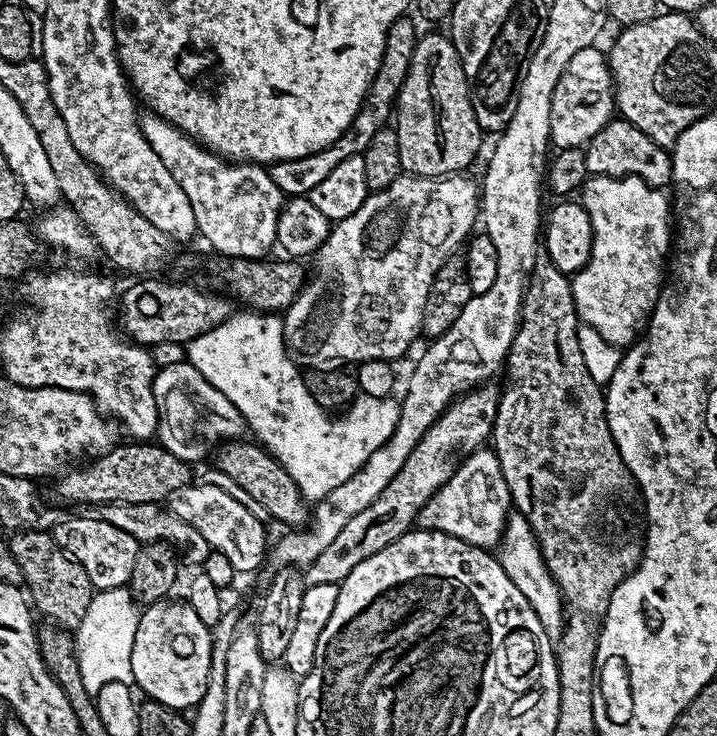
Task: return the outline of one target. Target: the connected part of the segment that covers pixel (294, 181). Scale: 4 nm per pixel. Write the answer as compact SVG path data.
M408 14L402 15L390 26L386 34L386 46L382 50L382 62L370 82L358 114L352 120L352 126L344 131L333 144L314 154L293 160L280 160L271 165L270 171L274 186L278 186L278 190L282 190L285 197L307 196L310 190L314 190L314 186L318 186L318 182L322 182L322 178L326 178L326 174L330 174L330 170L334 170L334 166L338 166L338 162L346 162L346 158L363 156L366 146L370 146L370 138L374 138L378 130L389 127L394 116L396 100L402 90L402 82L406 82L406 74L414 58L418 39L417 21L415 19L412 21L410 17L411 15Z

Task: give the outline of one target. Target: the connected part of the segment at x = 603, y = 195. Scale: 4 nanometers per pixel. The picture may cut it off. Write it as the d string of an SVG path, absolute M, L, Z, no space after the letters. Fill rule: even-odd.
M589 175L583 188L579 189L578 201L589 215L593 246L592 256L584 268L571 277L576 312L581 321L598 330L606 342L624 350L635 344L647 328L648 317L664 287L666 265L674 244L674 212L670 207L670 196L667 191L652 188L637 176Z

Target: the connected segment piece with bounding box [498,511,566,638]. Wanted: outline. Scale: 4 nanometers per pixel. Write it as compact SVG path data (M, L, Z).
M513 511L509 515L507 524L504 525L504 535L498 545L498 559L502 570L506 570L510 582L514 582L514 586L518 586L522 594L526 594L546 634L553 638L559 637L566 623L566 600L559 584L548 573L548 565L544 562L544 555L540 553L540 543L537 542L531 526L520 512Z

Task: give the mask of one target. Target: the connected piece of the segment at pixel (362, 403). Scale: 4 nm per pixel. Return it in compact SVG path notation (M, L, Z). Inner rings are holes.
M240 310L230 317L226 322L222 322L218 326L214 326L214 330L210 330L206 334L202 334L198 338L194 338L186 346L186 360L195 366L199 374L206 378L210 385L217 387L222 394L226 394L226 398L230 398L230 402L234 402L234 406L242 414L245 425L253 432L255 439L259 441L263 447L268 449L273 458L280 461L280 464L286 470L286 474L290 474L293 484L305 501L315 502L321 500L326 494L330 494L330 490L334 490L334 486L342 486L342 482L346 482L346 478L350 478L357 470L366 462L366 458L370 458L370 454L374 454L374 450L378 450L392 437L392 431L398 426L398 418L400 417L399 403L392 396L365 396L357 395L356 399L343 409L342 414L336 414L331 420L329 413L322 406L318 406L318 402L314 402L314 398L310 398L310 394L304 385L304 377L301 369L293 364L291 358L284 347L284 321L279 315L271 312L257 312L255 310Z

